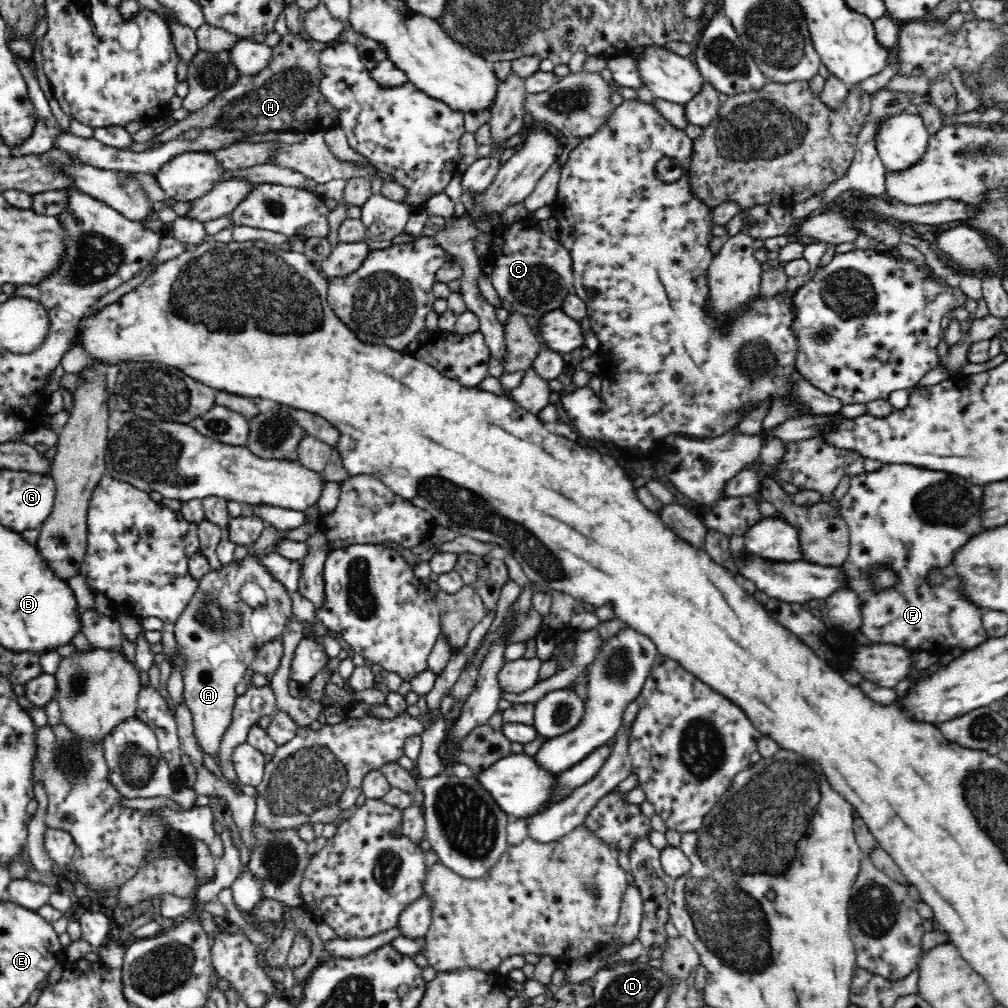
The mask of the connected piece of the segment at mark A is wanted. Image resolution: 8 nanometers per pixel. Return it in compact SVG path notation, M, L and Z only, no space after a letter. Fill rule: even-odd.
M249 557L240 562L228 564L220 572L207 572L199 579L198 591L188 601L180 616L173 622L173 633L177 652L181 654L181 675L183 678L183 695L186 705L192 713L194 735L202 748L211 754L219 751L219 744L226 728L230 726L231 712L238 697L234 686L242 682L243 674L255 655L257 646L272 637L281 636L286 619L293 614L290 592L274 580L271 574L259 564L259 558ZM246 583L260 585L266 593L267 604L263 608L250 608L241 599L239 590Z

